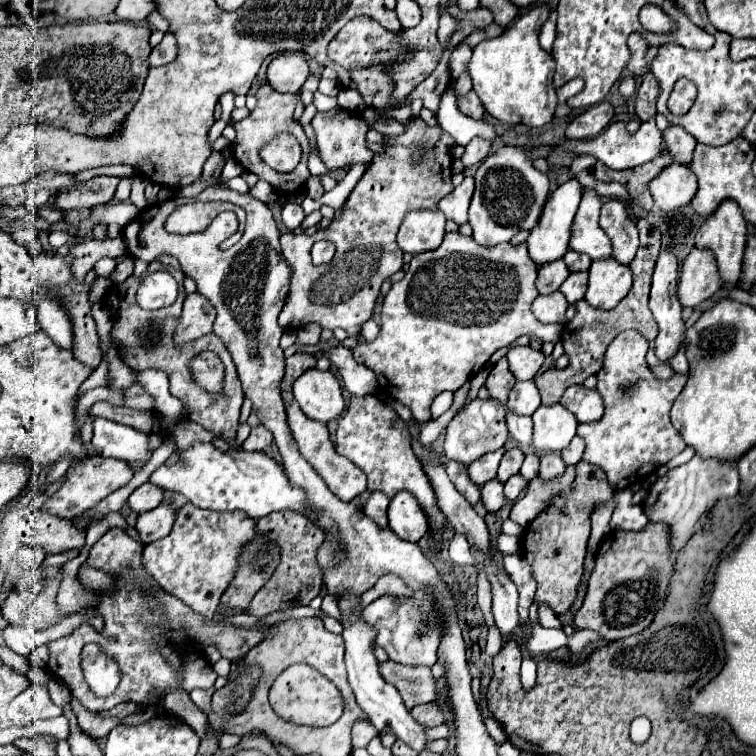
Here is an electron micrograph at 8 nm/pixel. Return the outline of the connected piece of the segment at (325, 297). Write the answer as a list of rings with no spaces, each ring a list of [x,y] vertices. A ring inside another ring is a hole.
[[[418,119],[408,121],[402,135],[386,137],[382,145],[384,151],[374,155],[370,167],[350,193],[342,215],[334,219],[330,227],[318,229],[314,235],[286,233],[280,237],[282,255],[294,269],[290,293],[278,319],[280,327],[296,331],[308,323],[318,323],[326,329],[342,327],[350,337],[358,337],[360,325],[372,317],[382,281],[402,269],[402,251],[396,243],[396,233],[404,215],[412,209],[436,209],[438,201],[454,189],[450,181],[450,163],[456,145],[458,143],[450,135],[446,139],[442,127],[430,127]],[[414,147],[426,149],[418,165],[410,161]],[[320,239],[332,241],[336,245],[336,255],[330,263],[314,265],[310,247]]]

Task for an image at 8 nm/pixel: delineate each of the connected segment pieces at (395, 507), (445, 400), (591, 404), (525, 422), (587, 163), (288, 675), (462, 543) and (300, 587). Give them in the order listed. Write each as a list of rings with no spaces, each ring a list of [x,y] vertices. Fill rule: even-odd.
[[[400,491],[390,499],[388,507],[390,529],[406,541],[420,541],[420,537],[428,531],[428,515],[422,505],[408,491]]]
[[[444,391],[442,395],[438,395],[432,403],[432,419],[440,417],[444,411],[448,411],[452,405],[452,399],[454,399],[454,393],[450,391]]]
[[[572,385],[566,389],[566,393],[560,399],[560,405],[564,405],[578,423],[592,423],[600,421],[604,415],[604,401],[598,391],[586,391],[584,385]]]
[[[512,411],[506,413],[506,425],[510,435],[520,441],[520,445],[530,445],[532,441],[532,417],[522,417]]]
[[[578,155],[578,157],[574,157],[574,161],[570,165],[570,175],[578,175],[582,169],[588,169],[594,165],[596,165],[596,159],[592,155]]]
[[[310,665],[288,667],[269,691],[269,702],[278,716],[286,721],[311,727],[326,727],[340,719],[344,713],[344,699],[336,685],[332,685],[322,673]]]
[[[454,535],[450,543],[450,559],[460,565],[476,565],[476,559],[470,553],[470,545],[464,535]]]
[[[292,511],[270,513],[270,515],[258,519],[256,531],[264,543],[274,543],[280,549],[280,565],[276,567],[270,581],[254,595],[254,599],[250,601],[250,605],[246,607],[244,613],[264,617],[274,611],[308,605],[314,597],[318,597],[320,589],[324,585],[324,577],[322,577],[322,569],[316,561],[316,553],[318,553],[320,545],[324,543],[324,531],[318,525],[314,525],[312,521],[308,521],[306,517],[296,515]]]

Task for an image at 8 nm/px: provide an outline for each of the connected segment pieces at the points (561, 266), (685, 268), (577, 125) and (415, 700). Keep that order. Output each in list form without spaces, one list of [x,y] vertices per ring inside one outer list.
[[[560,259],[560,261],[552,261],[544,267],[540,267],[538,271],[538,279],[536,279],[536,287],[538,287],[538,293],[540,295],[550,295],[554,293],[562,281],[566,281],[566,277],[570,275],[566,263]]]
[[[694,249],[682,265],[676,297],[682,307],[694,309],[702,301],[710,299],[720,289],[720,277],[712,253],[706,249]]]
[[[608,101],[592,105],[566,127],[566,137],[568,139],[592,139],[612,121],[612,117],[614,117],[614,107]]]
[[[386,661],[380,663],[380,673],[400,691],[408,711],[420,703],[436,701],[436,679],[430,667],[406,667]]]

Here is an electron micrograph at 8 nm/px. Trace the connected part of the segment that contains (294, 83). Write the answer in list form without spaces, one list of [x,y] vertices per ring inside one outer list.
[[[278,55],[268,65],[268,83],[280,93],[298,93],[308,75],[308,63],[298,55]]]

